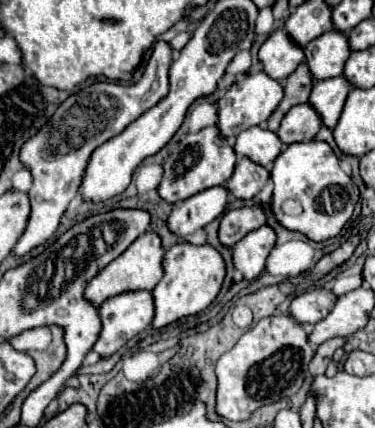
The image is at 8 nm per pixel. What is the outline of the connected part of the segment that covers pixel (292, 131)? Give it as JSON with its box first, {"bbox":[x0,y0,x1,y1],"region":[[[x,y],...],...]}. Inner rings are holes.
{"bbox":[276,103,322,145],"region":[[[302,103],[292,107],[292,111],[284,115],[276,135],[280,137],[282,143],[290,145],[300,141],[312,141],[314,135],[320,131],[320,127],[322,127],[320,115],[308,103]]]}

